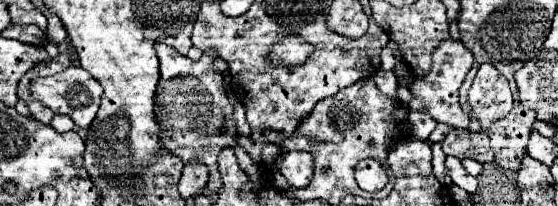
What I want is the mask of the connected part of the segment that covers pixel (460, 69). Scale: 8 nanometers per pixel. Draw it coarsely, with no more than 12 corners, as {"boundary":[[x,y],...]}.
{"boundary":[[451,38],[415,80],[409,110],[469,128],[459,88],[473,54]]}

